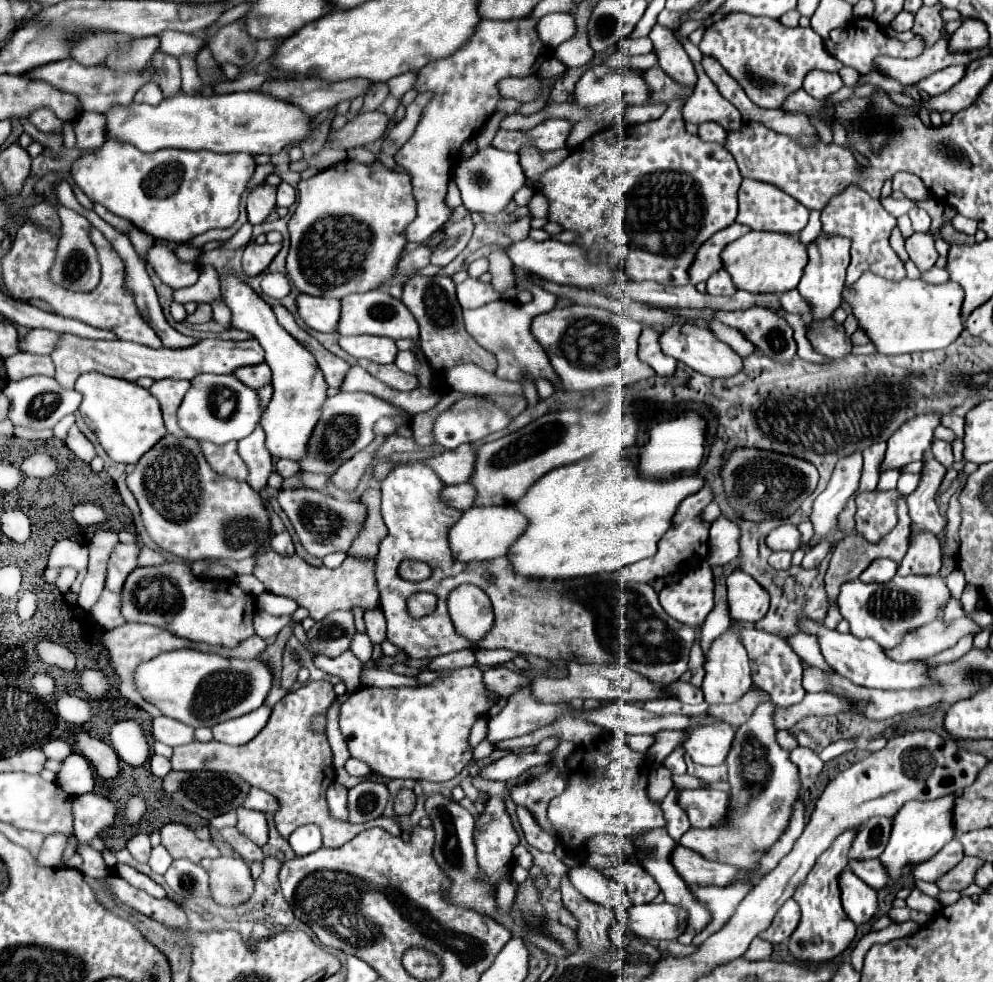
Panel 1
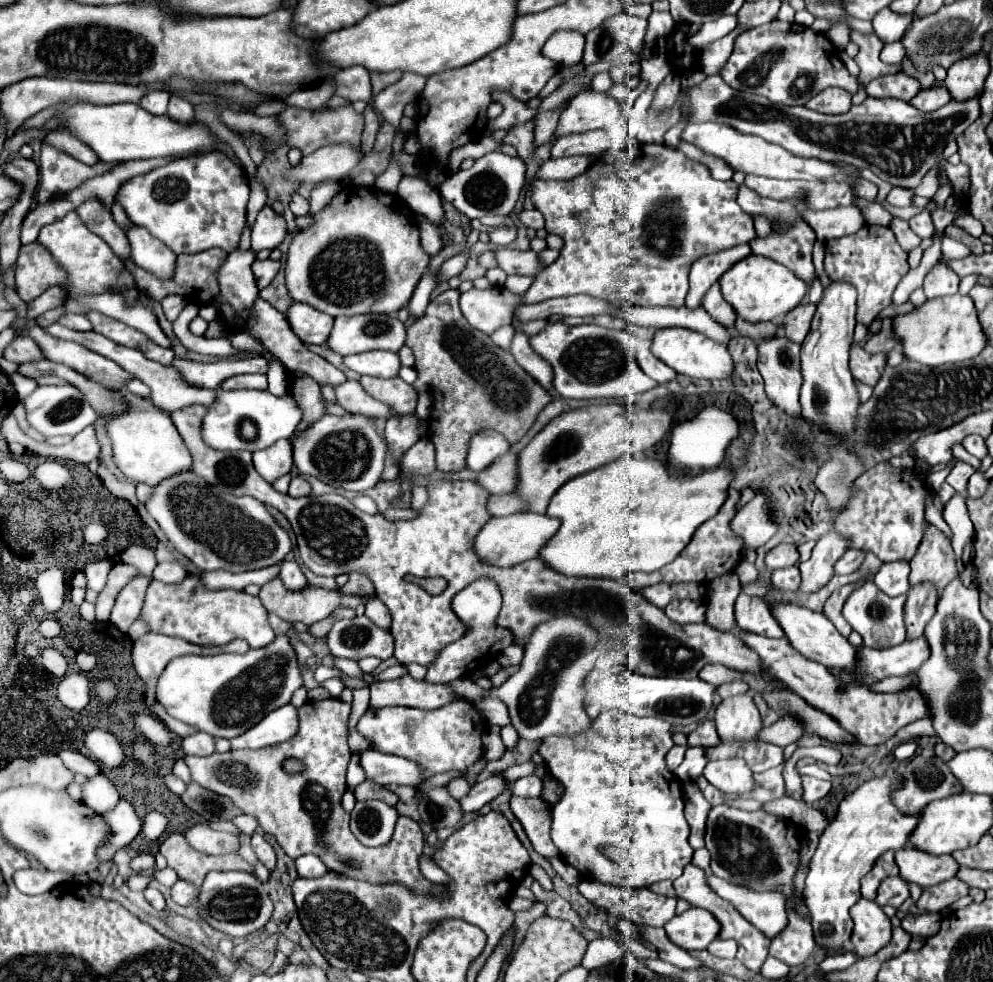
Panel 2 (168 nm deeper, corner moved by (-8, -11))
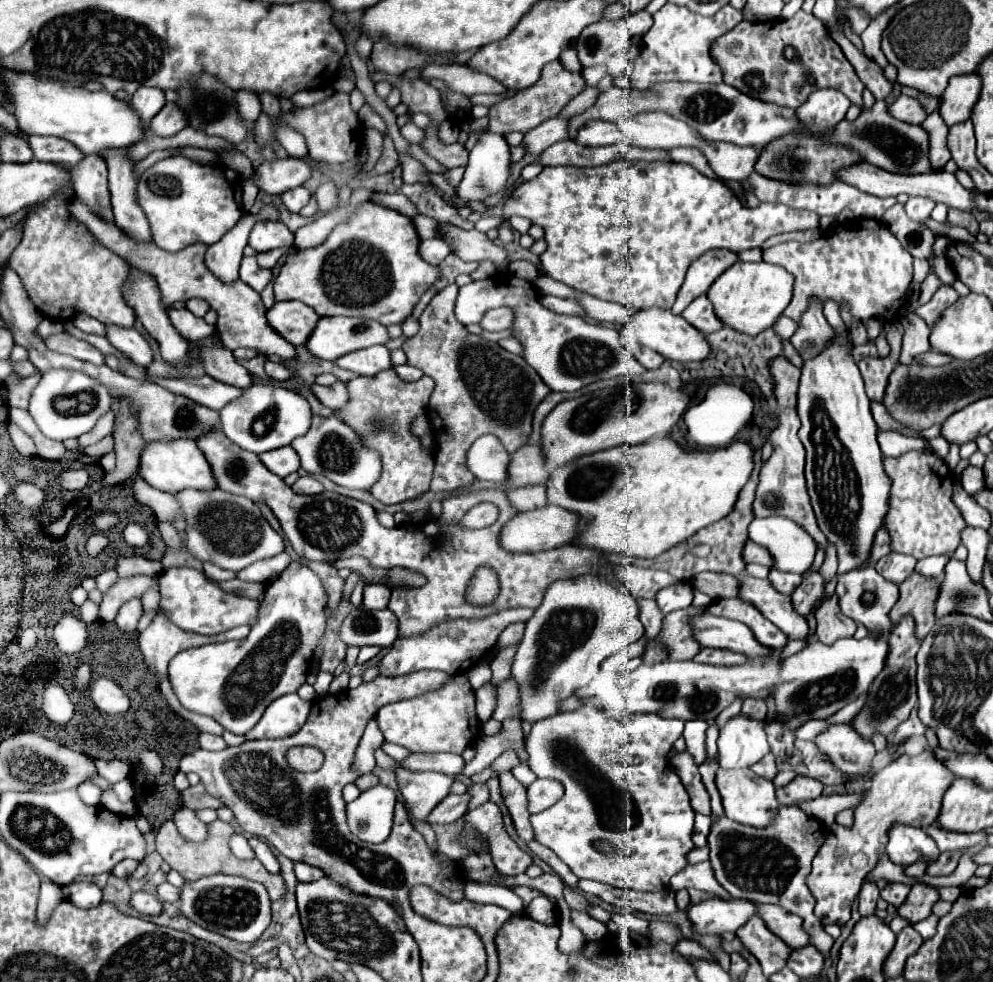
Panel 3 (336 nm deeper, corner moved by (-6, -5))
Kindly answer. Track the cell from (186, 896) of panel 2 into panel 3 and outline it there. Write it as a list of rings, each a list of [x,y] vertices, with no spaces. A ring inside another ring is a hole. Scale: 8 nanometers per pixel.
[[[163,882],[161,886],[157,886],[155,890],[155,896],[161,900],[161,902],[177,902],[179,900],[179,888],[171,886],[169,882]]]

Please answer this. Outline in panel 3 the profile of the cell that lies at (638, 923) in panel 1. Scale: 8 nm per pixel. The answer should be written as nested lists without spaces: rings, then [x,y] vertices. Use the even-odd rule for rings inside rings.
[[[709,898],[701,900],[687,910],[687,918],[695,934],[713,934],[735,932],[743,926],[755,912],[755,902],[745,900],[721,900]]]

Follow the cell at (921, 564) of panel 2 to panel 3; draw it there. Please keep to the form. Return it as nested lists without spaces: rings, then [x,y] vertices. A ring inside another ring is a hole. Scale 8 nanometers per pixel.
[[[913,570],[913,574],[899,586],[901,596],[891,610],[891,620],[893,624],[899,622],[903,614],[911,614],[917,622],[917,638],[921,640],[935,624],[935,600],[937,600],[937,590],[939,590],[939,580],[937,578],[927,578]]]

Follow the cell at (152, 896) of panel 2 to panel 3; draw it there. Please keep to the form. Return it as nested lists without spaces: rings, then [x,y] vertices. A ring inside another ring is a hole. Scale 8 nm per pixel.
[[[139,890],[131,896],[131,906],[141,914],[159,914],[161,902],[155,898],[155,894],[149,894],[145,890]]]

